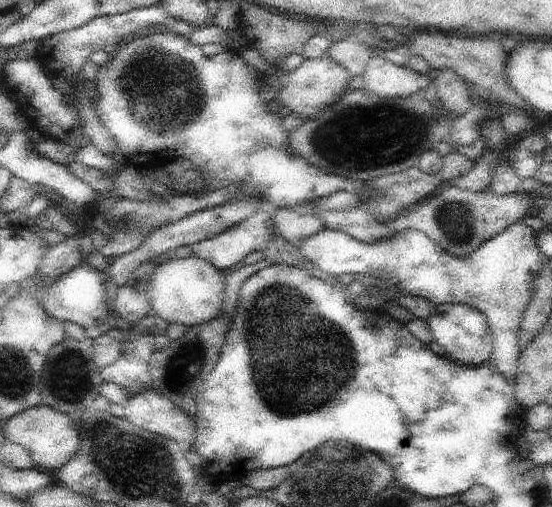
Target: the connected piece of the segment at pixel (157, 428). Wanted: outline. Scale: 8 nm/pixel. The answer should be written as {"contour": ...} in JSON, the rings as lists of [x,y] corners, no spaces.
{"contour":[[[151,387],[130,399],[125,407],[125,418],[142,429],[176,441],[185,454],[194,447],[197,437],[195,417]]]}

